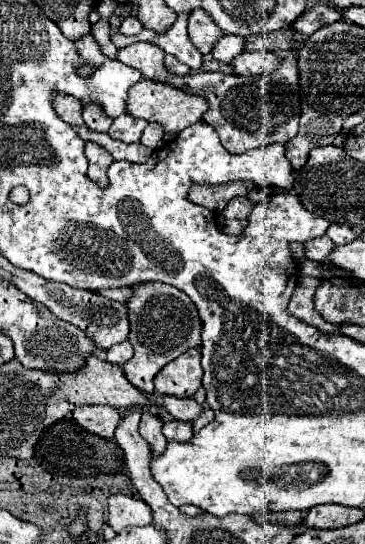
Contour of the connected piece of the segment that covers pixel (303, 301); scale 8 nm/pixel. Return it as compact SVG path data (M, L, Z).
M301 277L295 291L293 291L293 297L289 301L289 311L297 317L297 319L303 319L305 323L317 327L319 331L339 331L337 325L329 325L327 321L323 321L323 317L313 309L313 293L315 289L319 287L319 279L315 277Z

